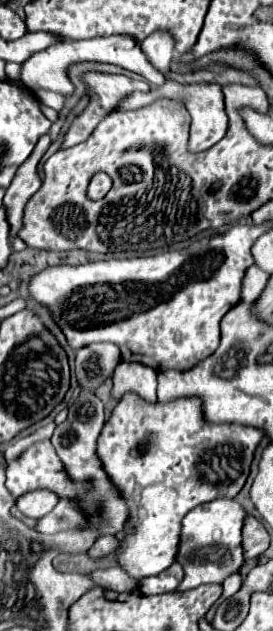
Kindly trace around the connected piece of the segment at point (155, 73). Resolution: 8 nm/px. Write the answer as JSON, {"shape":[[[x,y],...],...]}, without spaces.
{"shape":[[[109,35],[109,37],[97,37],[97,39],[81,39],[81,41],[61,41],[55,43],[51,47],[47,47],[41,53],[35,53],[31,59],[27,59],[23,63],[23,71],[21,71],[21,81],[25,87],[29,87],[31,91],[37,89],[51,89],[63,95],[71,95],[75,91],[73,83],[67,77],[67,71],[71,65],[75,63],[83,63],[83,61],[93,61],[93,63],[111,63],[117,65],[121,69],[133,71],[137,75],[141,75],[143,79],[155,83],[155,85],[163,85],[165,77],[161,75],[159,69],[155,69],[149,59],[145,57],[145,53],[139,47],[139,41],[129,37],[129,35]]]}

